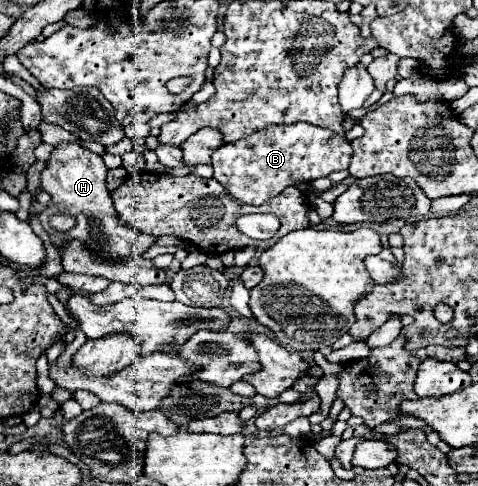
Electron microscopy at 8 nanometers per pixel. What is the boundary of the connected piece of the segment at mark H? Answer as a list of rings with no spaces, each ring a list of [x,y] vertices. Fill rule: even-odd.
[[[62,143],[54,149],[52,157],[48,159],[46,169],[42,171],[42,191],[46,191],[52,201],[40,213],[40,223],[44,231],[50,235],[52,245],[62,249],[68,241],[80,241],[90,253],[94,253],[100,261],[114,261],[126,257],[142,257],[156,241],[154,235],[140,233],[134,227],[126,225],[114,209],[114,201],[106,187],[106,173],[108,167],[104,165],[102,157],[88,151],[76,143]],[[54,213],[72,213],[76,217],[76,227],[68,233],[58,233],[50,227],[48,217]]]

